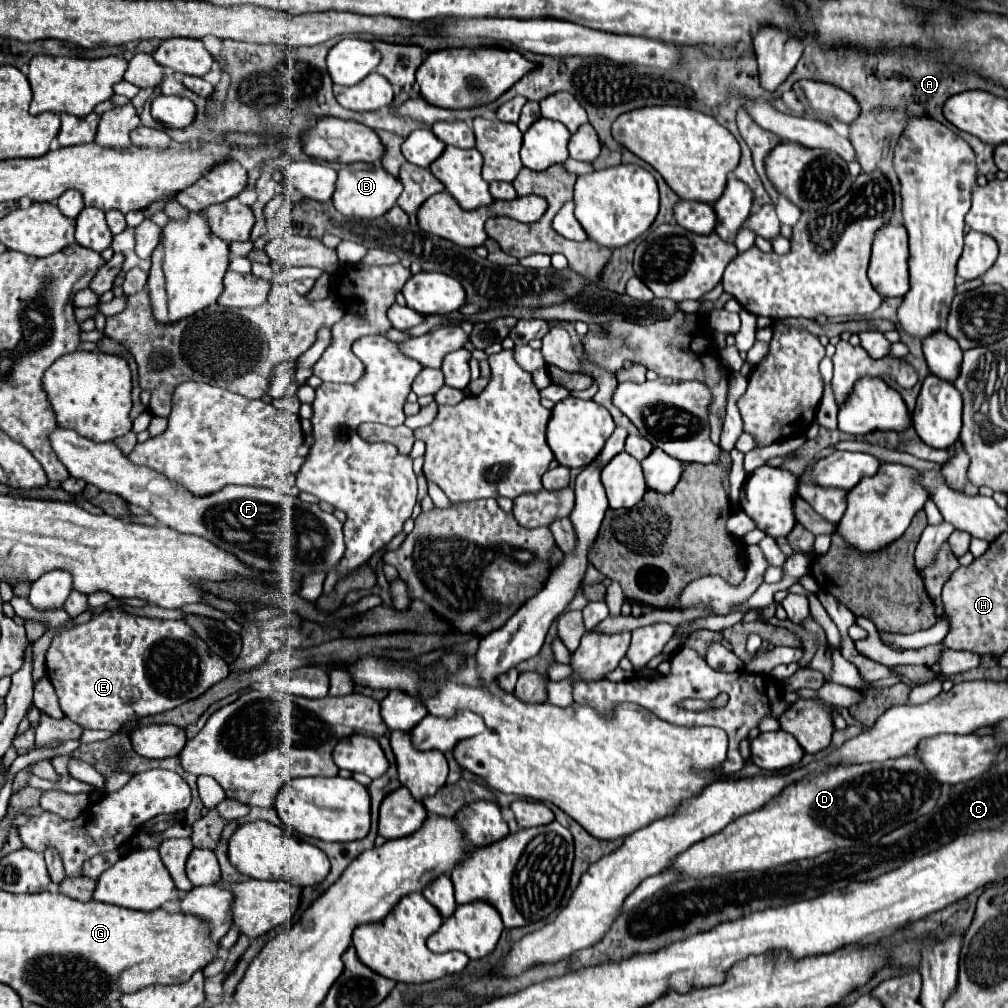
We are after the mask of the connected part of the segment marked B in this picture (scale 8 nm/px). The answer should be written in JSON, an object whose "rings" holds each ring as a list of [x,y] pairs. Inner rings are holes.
{"rings":[[[353,162],[353,164],[341,166],[341,170],[339,170],[337,190],[333,194],[333,204],[345,216],[379,218],[379,216],[383,216],[387,210],[391,210],[395,206],[401,192],[403,192],[401,182],[393,174],[389,174],[381,164]]]}

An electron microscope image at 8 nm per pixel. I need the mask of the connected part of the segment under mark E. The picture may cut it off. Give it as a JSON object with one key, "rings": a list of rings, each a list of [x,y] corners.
{"rings":[[[119,608],[103,610],[89,622],[61,632],[51,642],[45,664],[47,676],[59,696],[63,714],[81,728],[111,732],[119,732],[119,728],[133,720],[133,716],[141,718],[181,706],[229,676],[229,666],[225,660],[213,654],[209,646],[205,646],[205,642],[197,638],[183,620],[145,618],[127,614]]]}

